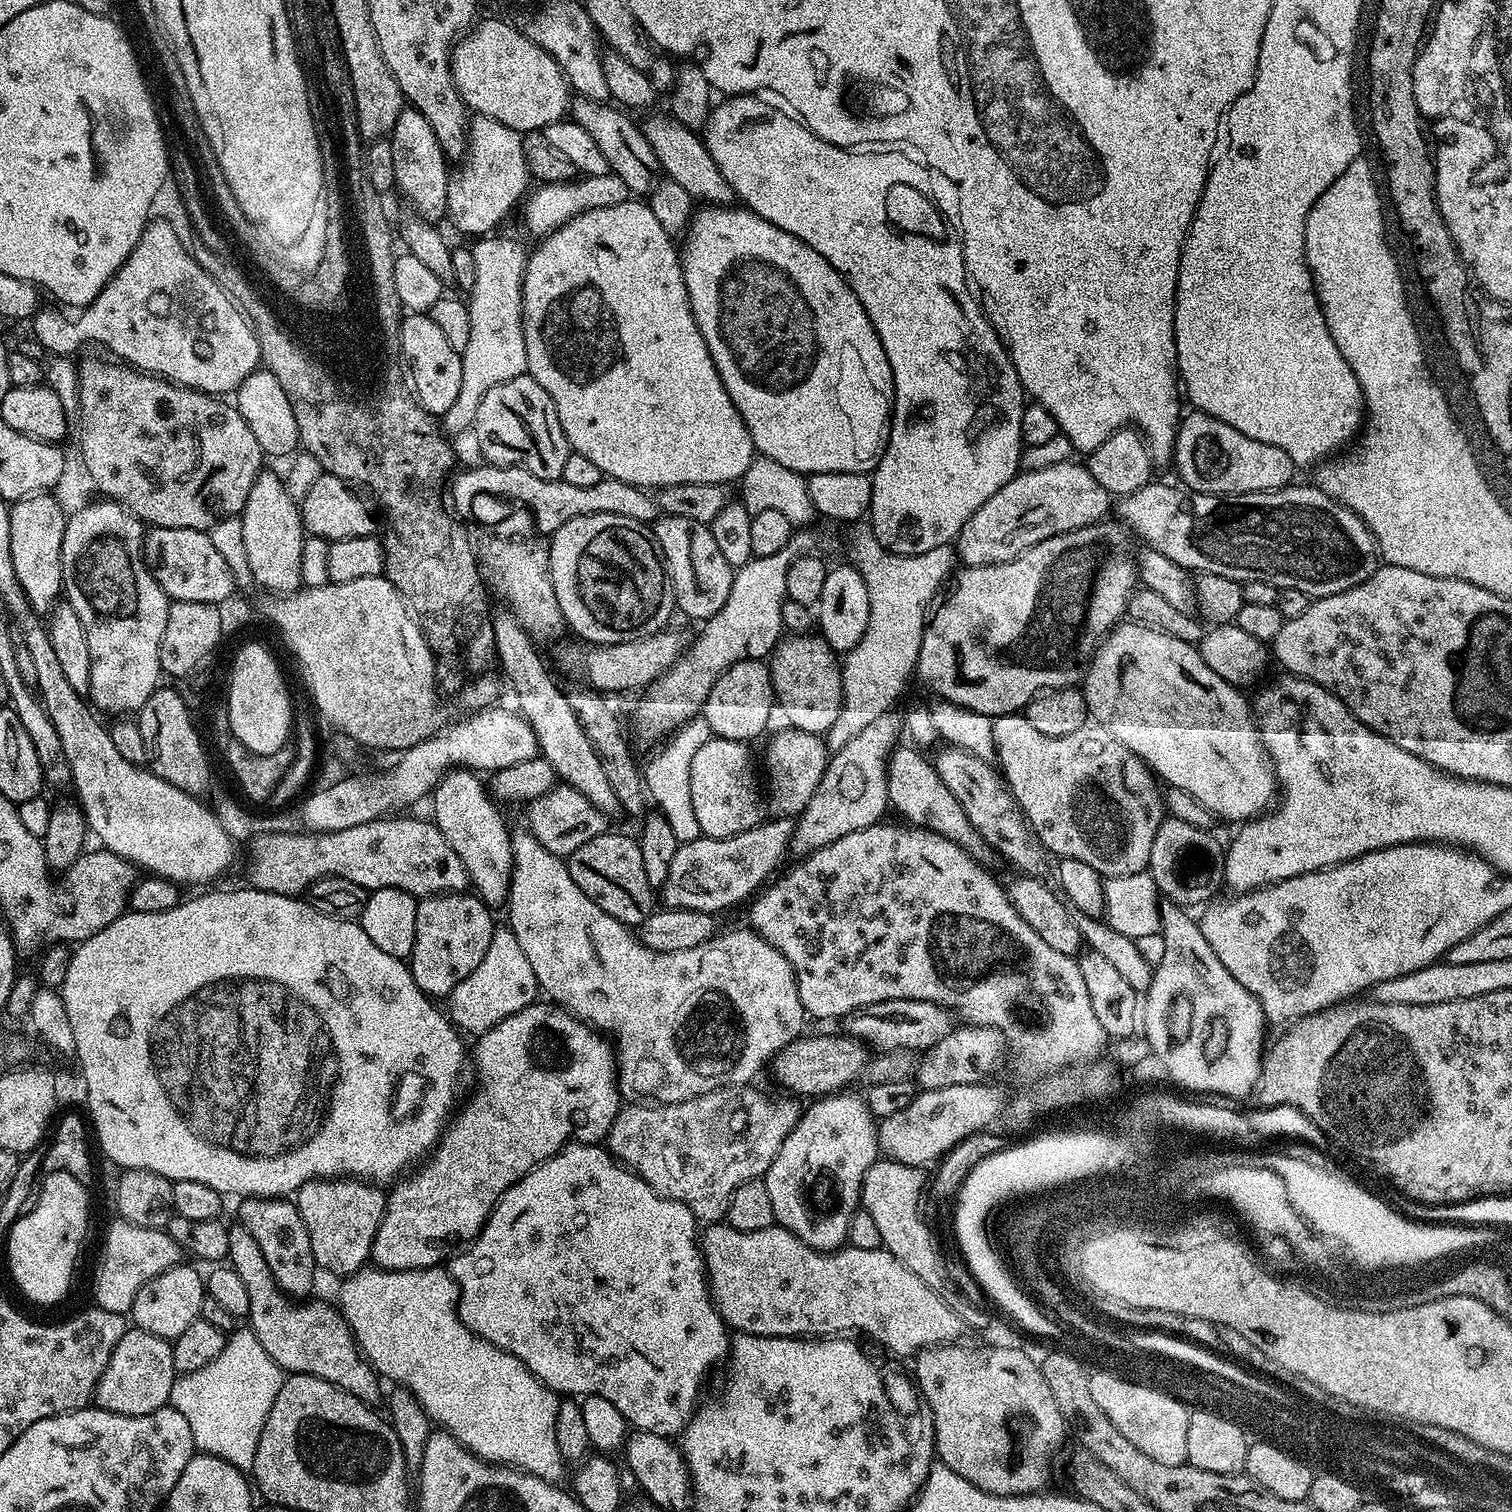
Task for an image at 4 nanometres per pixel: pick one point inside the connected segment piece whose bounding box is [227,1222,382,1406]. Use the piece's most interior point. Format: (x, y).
(313, 1339)

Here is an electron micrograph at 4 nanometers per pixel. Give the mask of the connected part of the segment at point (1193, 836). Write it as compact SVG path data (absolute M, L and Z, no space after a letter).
M1165 818L1162 826L1158 826L1147 871L1151 873L1163 899L1181 906L1204 906L1217 895L1215 892L1224 884L1225 849L1212 834L1209 829L1199 829L1198 826L1173 818Z

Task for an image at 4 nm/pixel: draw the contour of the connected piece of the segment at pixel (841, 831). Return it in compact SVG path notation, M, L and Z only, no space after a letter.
M889 714L870 722L862 734L857 734L831 755L814 798L810 798L795 821L790 849L793 857L809 856L822 846L830 846L830 842L838 842L838 838L846 838L846 834L866 830L885 819L884 811L887 813L890 808L888 762L898 744L896 735L901 732L901 717Z

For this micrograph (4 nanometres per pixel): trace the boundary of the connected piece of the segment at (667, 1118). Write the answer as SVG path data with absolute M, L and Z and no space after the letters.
M741 1086L738 1088L719 1088L710 1094L695 1096L686 1102L678 1102L677 1104L632 1102L627 1106L621 1107L620 1113L617 1114L616 1120L612 1123L612 1129L608 1131L606 1147L625 1168L640 1175L659 1196L664 1196L668 1200L677 1200L686 1205L696 1215L697 1221L720 1222L727 1217L728 1207L738 1190L738 1186L748 1180L759 1180L763 1177L764 1173L768 1171L770 1162L774 1162L778 1150L782 1150L782 1142L786 1142L790 1130L794 1130L794 1126L799 1122L802 1108L801 1105L795 1104L795 1102L797 1103L795 1099L792 1100L771 1100L770 1097L763 1096L756 1089L756 1086Z

